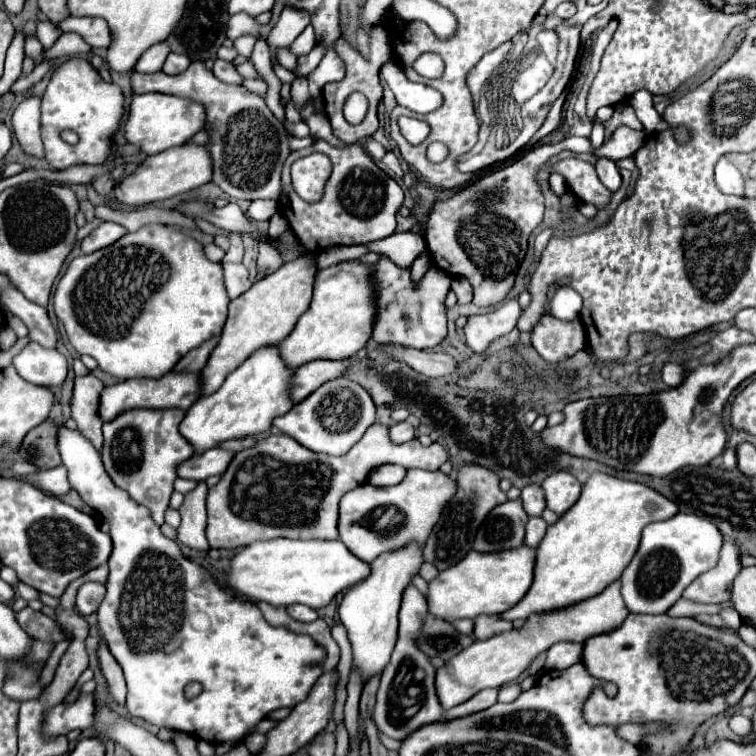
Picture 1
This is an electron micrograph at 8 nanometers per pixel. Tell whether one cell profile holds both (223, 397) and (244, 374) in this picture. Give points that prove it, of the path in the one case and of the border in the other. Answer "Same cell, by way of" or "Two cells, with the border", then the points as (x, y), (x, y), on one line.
Same cell, by way of (231, 385)

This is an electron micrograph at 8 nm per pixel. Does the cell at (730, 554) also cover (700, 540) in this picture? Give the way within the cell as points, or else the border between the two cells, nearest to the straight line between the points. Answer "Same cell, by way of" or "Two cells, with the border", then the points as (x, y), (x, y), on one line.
Two cells, with the border (682, 597), (685, 589), (697, 577), (700, 577), (701, 573), (706, 573), (713, 569), (714, 566), (717, 566), (720, 559), (720, 550), (725, 541)

